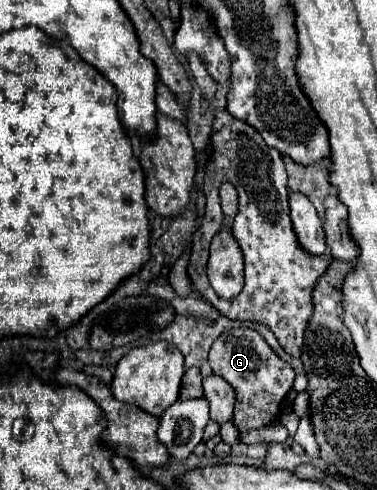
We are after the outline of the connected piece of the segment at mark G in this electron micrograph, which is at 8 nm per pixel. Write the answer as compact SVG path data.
M232 329L232 333L220 335L210 349L208 363L214 375L226 379L236 393L234 425L238 427L238 431L260 429L278 419L278 415L282 413L284 397L292 389L296 373L270 349L270 345L262 339L258 331Z

